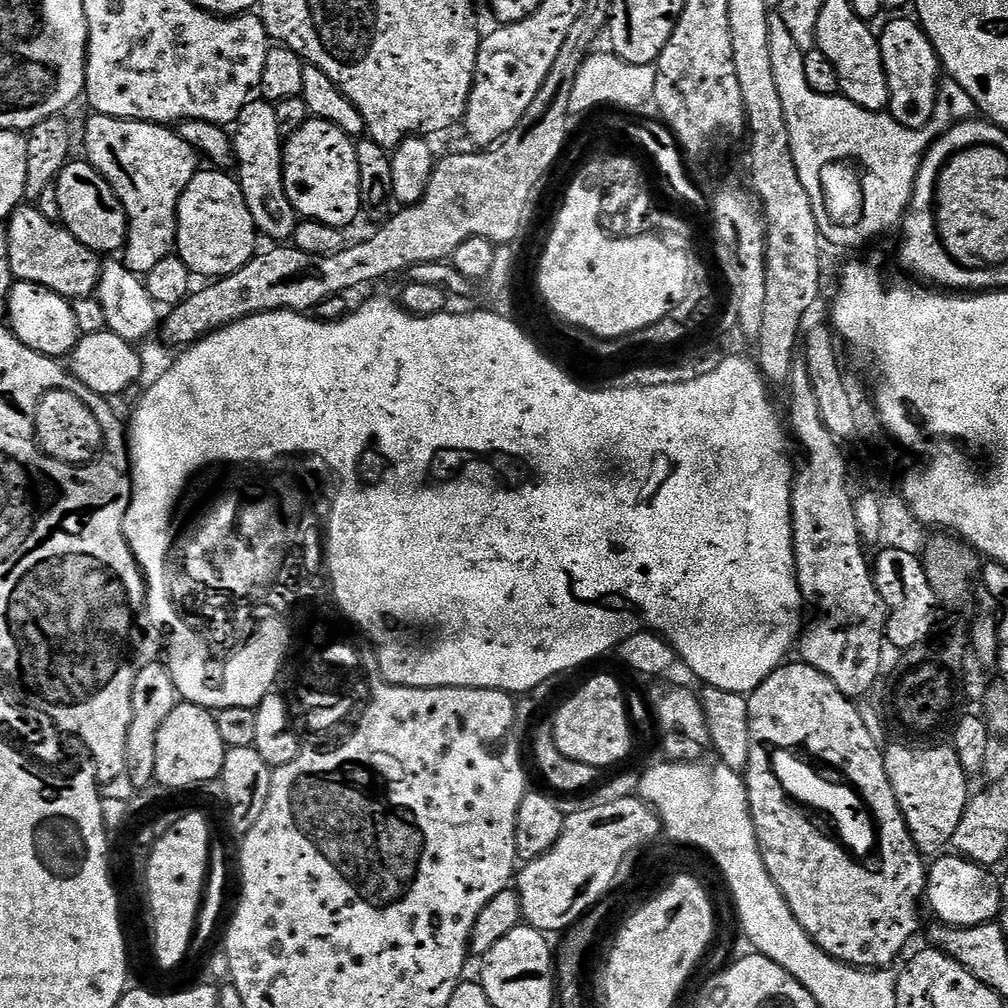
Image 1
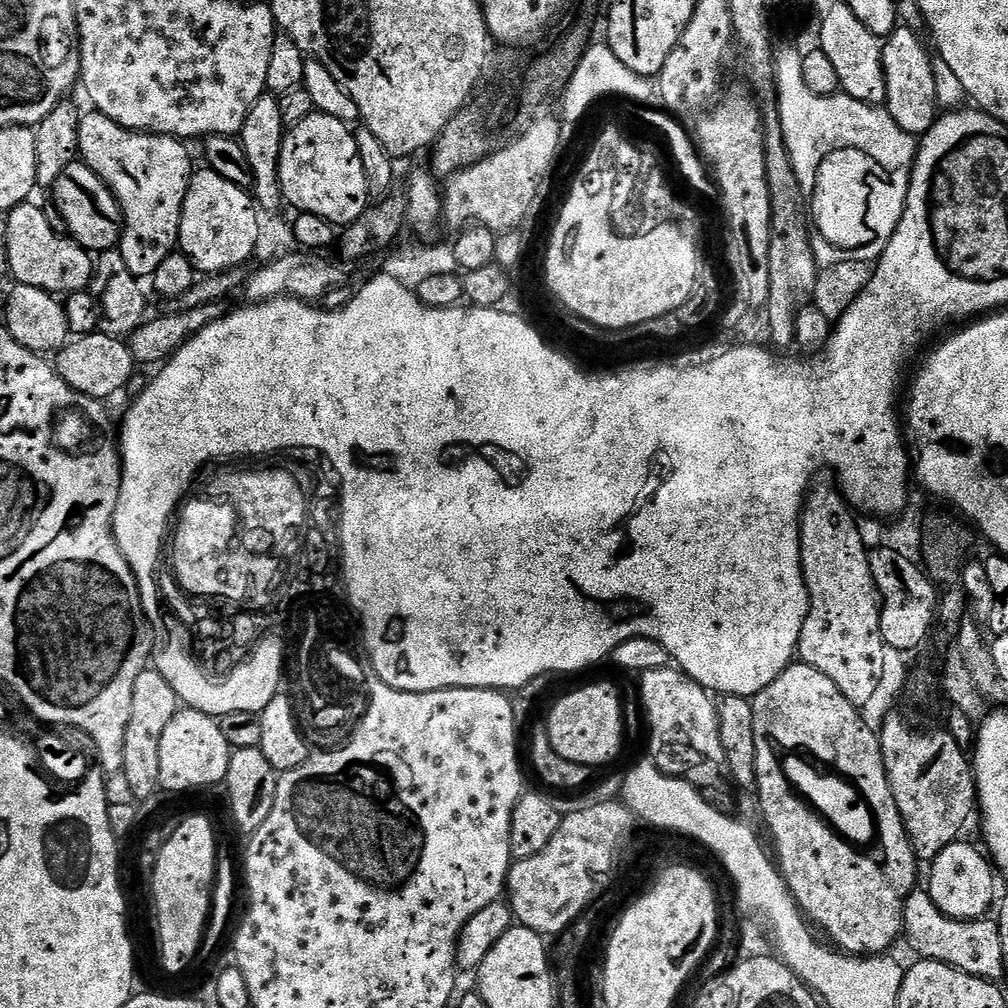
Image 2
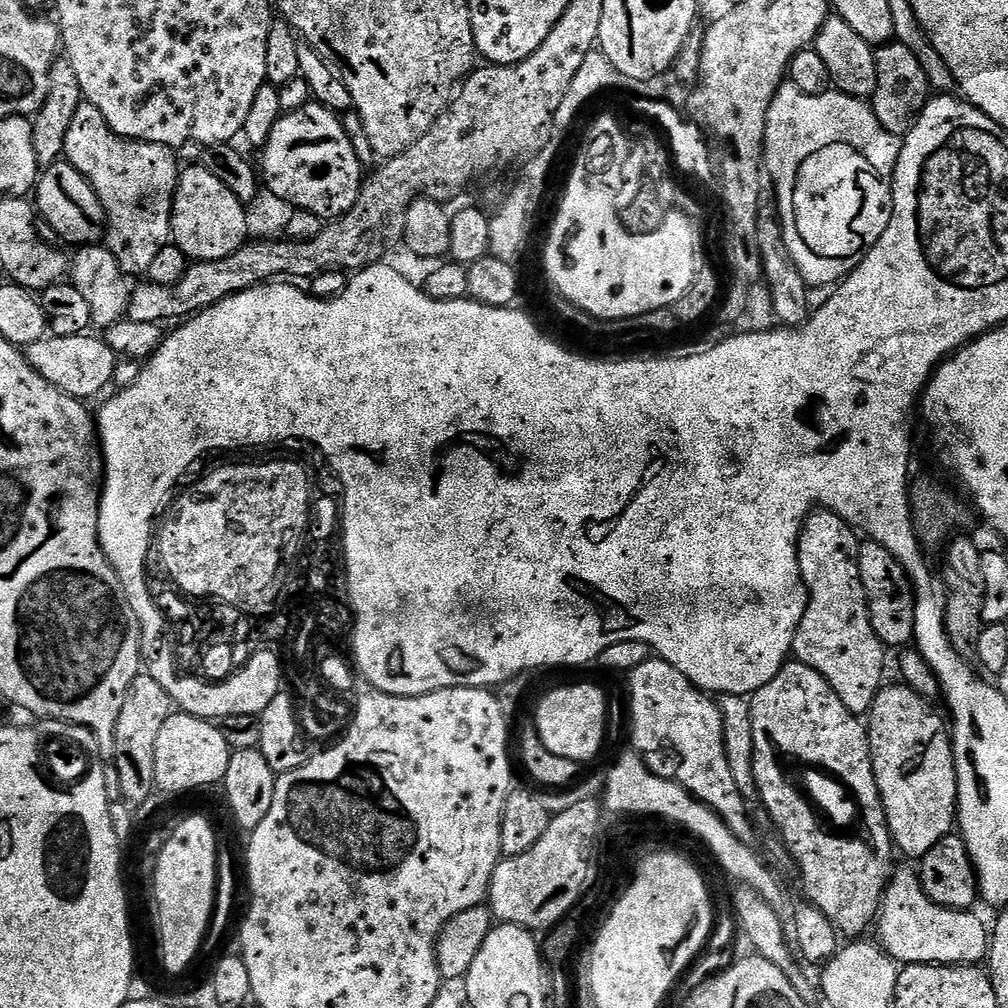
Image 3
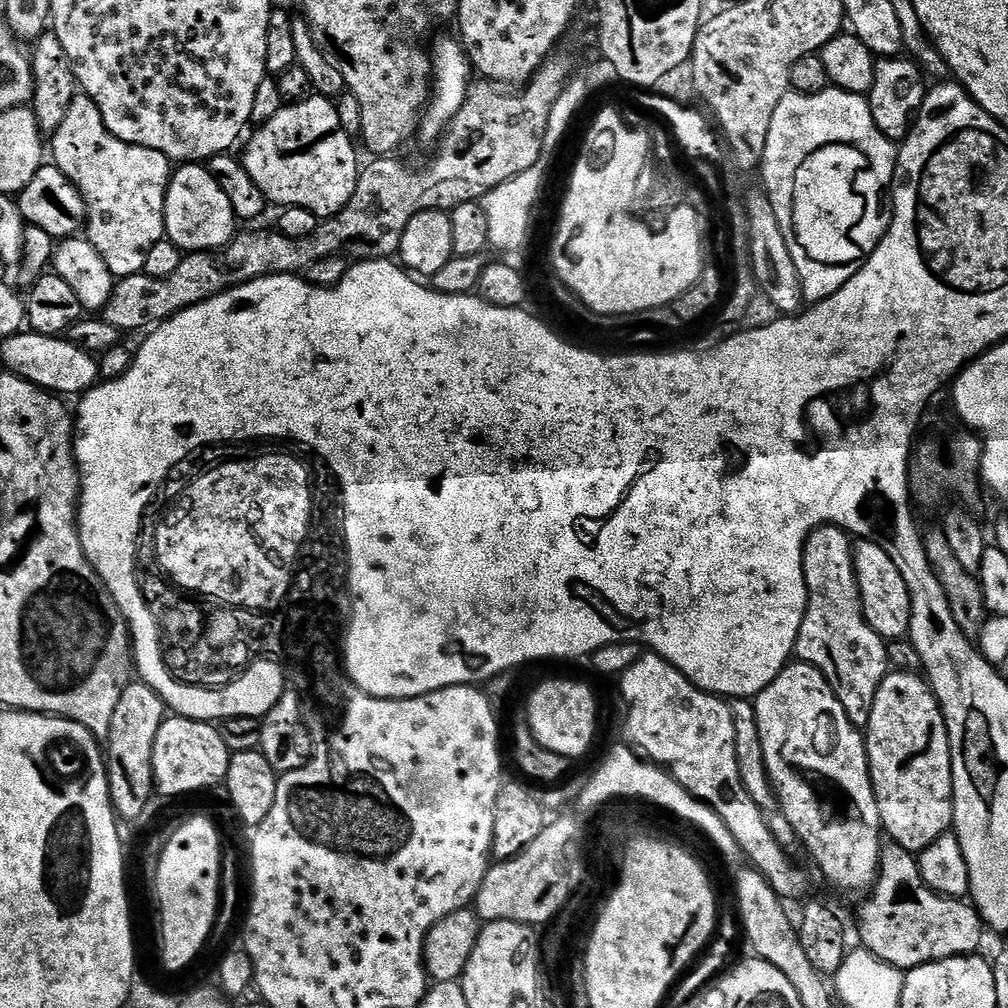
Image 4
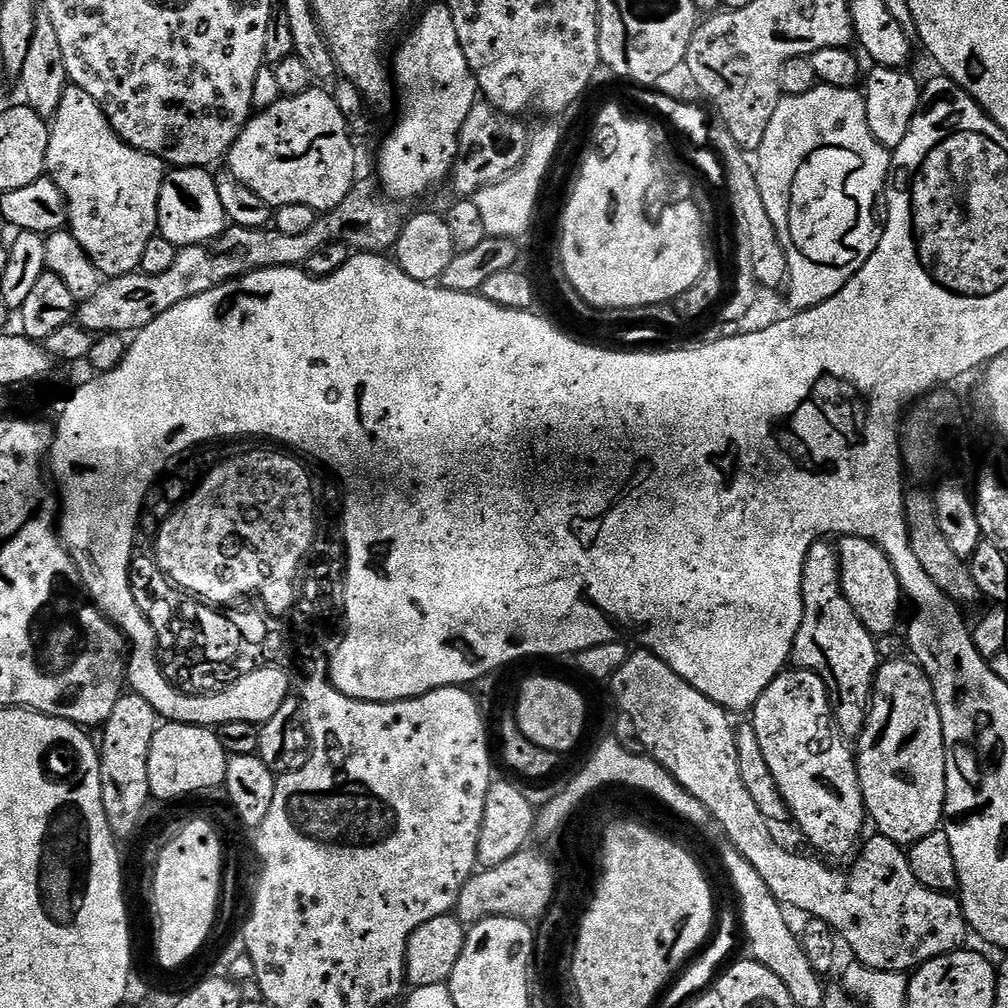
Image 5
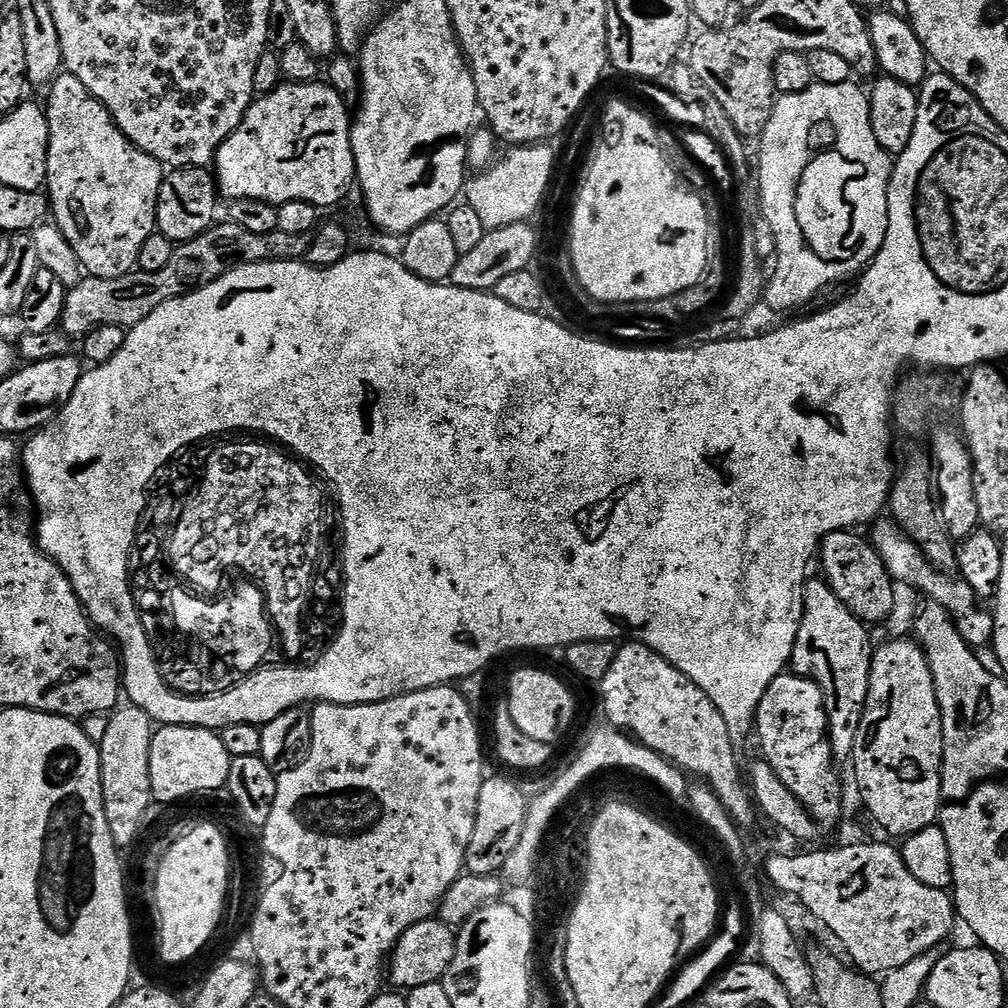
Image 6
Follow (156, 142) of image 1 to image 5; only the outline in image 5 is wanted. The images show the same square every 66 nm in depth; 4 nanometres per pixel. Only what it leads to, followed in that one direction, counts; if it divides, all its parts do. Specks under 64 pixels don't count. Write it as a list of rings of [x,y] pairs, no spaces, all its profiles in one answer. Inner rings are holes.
[[[68,86],[56,115],[50,120],[46,162],[47,175],[62,190],[68,203],[67,227],[72,236],[78,238],[78,246],[82,246],[94,266],[98,266],[101,277],[125,276],[137,271],[142,253],[146,251],[146,242],[157,235],[160,226],[158,198],[166,175],[164,161],[148,152],[131,148],[112,128],[108,116],[93,96],[81,88]]]

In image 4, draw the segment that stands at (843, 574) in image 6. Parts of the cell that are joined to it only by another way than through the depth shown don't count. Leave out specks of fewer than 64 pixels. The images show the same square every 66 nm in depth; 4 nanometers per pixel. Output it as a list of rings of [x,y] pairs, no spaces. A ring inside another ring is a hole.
[[[857,539],[852,549],[856,581],[860,591],[860,601],[864,607],[866,622],[885,642],[904,640],[910,626],[910,590],[906,590],[906,581],[898,566],[886,555],[886,550],[869,540]]]

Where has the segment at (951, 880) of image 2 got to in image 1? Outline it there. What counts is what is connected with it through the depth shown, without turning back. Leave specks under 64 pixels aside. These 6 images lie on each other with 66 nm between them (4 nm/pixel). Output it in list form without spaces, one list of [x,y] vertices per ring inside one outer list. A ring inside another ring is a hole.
[[[940,854],[926,872],[926,904],[932,907],[939,923],[953,928],[973,928],[995,921],[1000,915],[1001,885],[988,877],[983,863],[964,854]]]

